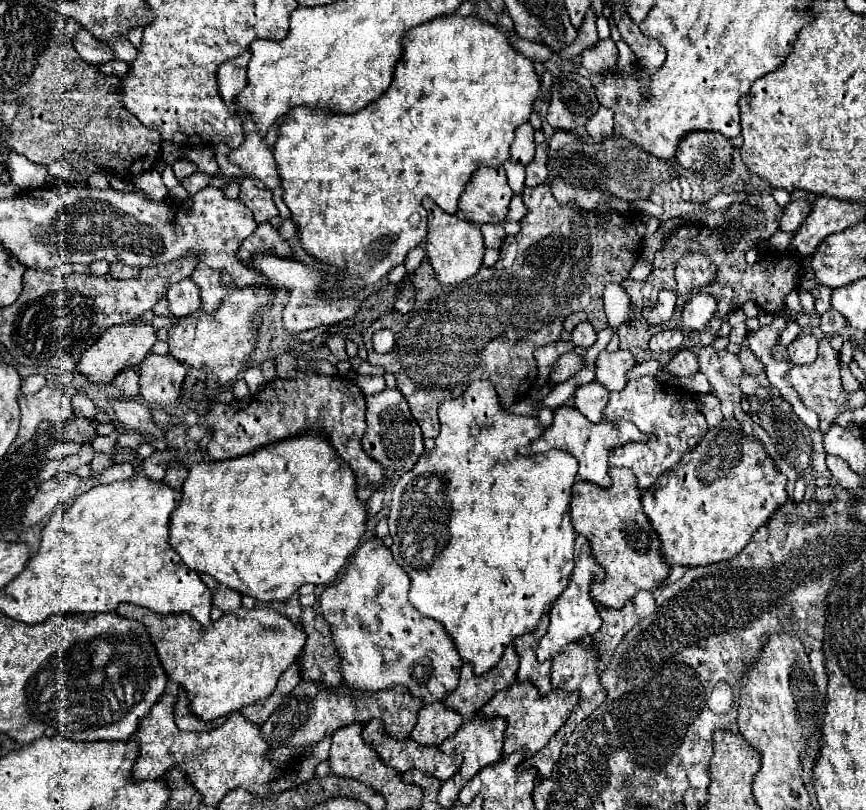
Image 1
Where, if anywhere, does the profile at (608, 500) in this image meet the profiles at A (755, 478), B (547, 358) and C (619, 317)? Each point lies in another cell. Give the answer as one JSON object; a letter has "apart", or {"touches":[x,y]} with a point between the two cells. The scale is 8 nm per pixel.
{"A":{"touches":[653,530]},"B":"apart","C":"apart"}

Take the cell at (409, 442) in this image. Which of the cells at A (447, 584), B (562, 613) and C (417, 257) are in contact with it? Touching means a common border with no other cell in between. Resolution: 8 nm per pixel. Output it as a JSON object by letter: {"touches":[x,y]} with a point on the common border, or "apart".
{"A":{"touches":[415,463]},"B":"apart","C":"apart"}

